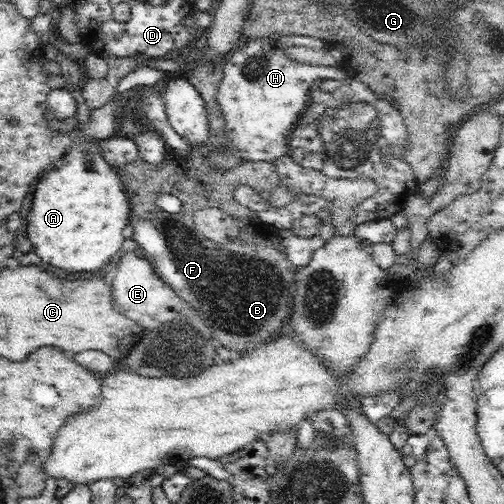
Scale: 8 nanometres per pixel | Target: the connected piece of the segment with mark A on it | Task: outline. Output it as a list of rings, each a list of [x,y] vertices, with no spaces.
[[[80,135],[62,156],[62,166],[44,172],[33,192],[27,235],[44,262],[68,272],[98,270],[120,250],[130,204],[120,173],[102,157],[98,139]]]

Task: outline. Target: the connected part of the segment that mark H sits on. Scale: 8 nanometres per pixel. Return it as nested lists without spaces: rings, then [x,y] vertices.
[[[268,37],[246,40],[233,50],[222,63],[223,78],[218,86],[217,101],[225,120],[227,143],[225,153],[218,150],[207,158],[207,163],[214,169],[226,169],[237,166],[241,161],[268,161],[288,154],[286,137],[294,128],[294,124],[309,103],[309,92],[318,82],[325,79],[344,81],[348,77],[347,70],[340,63],[337,67],[322,67],[310,63],[298,63],[290,59],[280,42]]]

